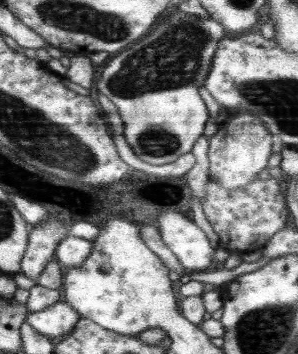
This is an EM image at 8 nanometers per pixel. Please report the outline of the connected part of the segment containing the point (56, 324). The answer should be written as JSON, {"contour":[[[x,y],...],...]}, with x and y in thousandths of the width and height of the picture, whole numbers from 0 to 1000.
{"contour":[[[198,847],[131,881],[97,884],[84,907],[111,932],[174,955],[238,941],[272,895],[225,850]]]}

